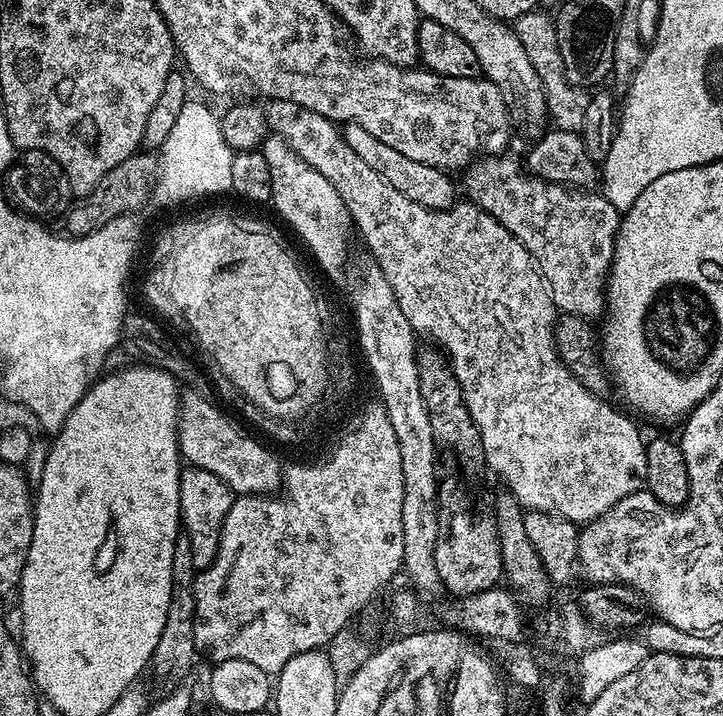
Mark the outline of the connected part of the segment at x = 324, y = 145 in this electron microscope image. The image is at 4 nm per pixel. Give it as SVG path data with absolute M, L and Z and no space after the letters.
M297 107L295 111L296 116L272 116L271 131L275 135L281 136L296 151L298 158L302 158L302 162L314 166L314 170L318 170L318 174L322 174L322 178L329 180L334 186L334 190L338 190L338 194L346 202L348 212L352 215L355 231L359 235L360 232L364 235L364 244L372 251L372 256L376 259L377 266L380 267L379 275L394 290L394 298L402 310L404 319L410 322L410 326L417 333L419 331L429 332L442 344L440 346L450 359L456 380L460 383L460 389L464 391L464 402L478 426L478 434L482 438L484 463L508 482L507 489L515 496L516 501L525 509L551 512L565 521L571 522L575 517L592 516L593 513L600 512L601 508L608 508L608 504L643 489L646 478L645 437L640 437L639 430L628 417L623 416L620 412L615 412L606 401L599 400L601 397L597 393L591 392L556 355L552 330L558 309L552 303L548 286L544 283L540 269L537 268L532 255L526 250L526 246L522 246L522 242L518 242L518 238L514 238L514 234L510 234L510 230L506 230L506 226L502 226L502 222L498 222L493 216L486 214L486 210L482 210L471 202L457 202L453 208L448 208L445 212L430 210L426 206L418 206L418 202L410 202L410 198L406 198L406 194L398 194L398 190L394 190L394 186L390 186L390 182L386 182L374 169L366 166L366 162L362 162L362 158L358 158L358 154L354 154L354 150L350 150L341 129L333 121L322 118L322 114L314 114L314 110Z

